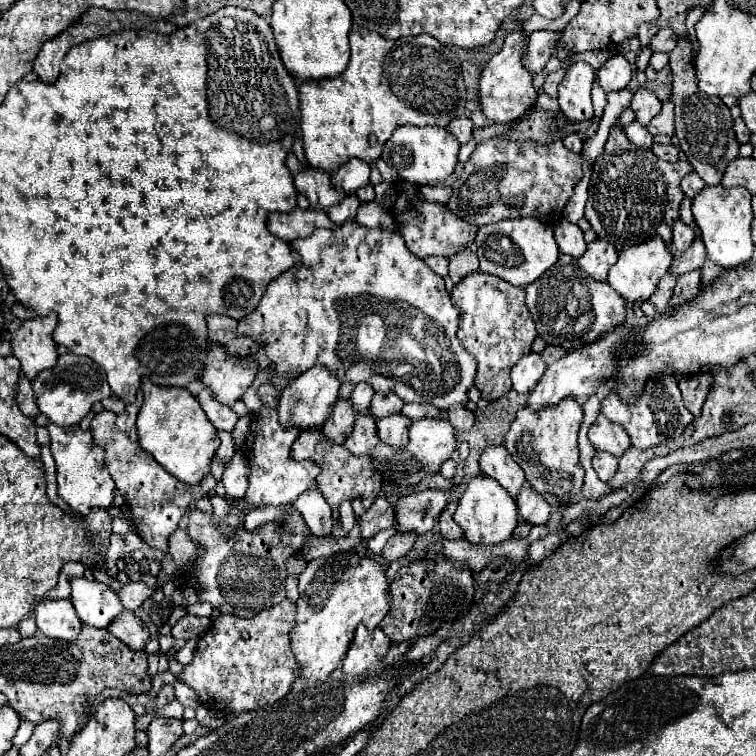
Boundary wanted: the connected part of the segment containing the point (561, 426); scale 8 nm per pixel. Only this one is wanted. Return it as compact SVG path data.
M574 398L562 400L558 406L544 408L540 412L530 412L520 408L516 420L512 422L508 434L504 436L504 446L514 456L514 460L524 470L526 482L534 488L550 506L564 506L572 502L584 478L584 468L578 460L578 428L582 422L582 408Z

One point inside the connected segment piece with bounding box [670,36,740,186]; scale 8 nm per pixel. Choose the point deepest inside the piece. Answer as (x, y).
(704, 129)

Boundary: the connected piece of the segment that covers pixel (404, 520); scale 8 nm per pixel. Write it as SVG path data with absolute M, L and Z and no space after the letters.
M424 490L421 492L408 492L398 498L394 504L398 532L416 532L426 534L432 530L436 518L450 502L454 492L440 492L440 490Z

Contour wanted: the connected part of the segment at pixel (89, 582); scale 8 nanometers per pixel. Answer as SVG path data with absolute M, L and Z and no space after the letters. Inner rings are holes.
M70 578L70 602L82 624L106 628L120 612L122 604L114 590L92 578Z

